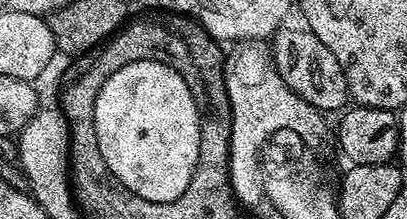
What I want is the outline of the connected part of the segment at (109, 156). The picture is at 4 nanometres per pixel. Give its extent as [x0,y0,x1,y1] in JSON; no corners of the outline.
[96,60,200,202]

